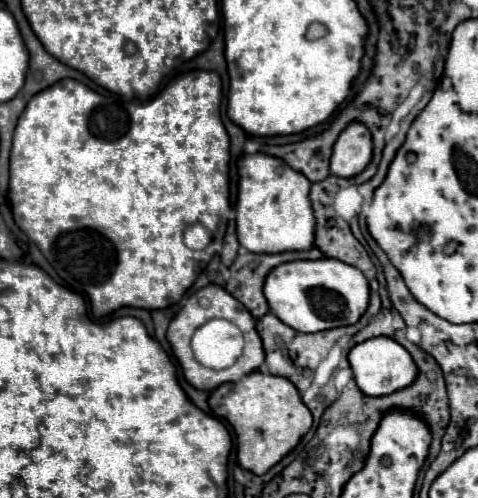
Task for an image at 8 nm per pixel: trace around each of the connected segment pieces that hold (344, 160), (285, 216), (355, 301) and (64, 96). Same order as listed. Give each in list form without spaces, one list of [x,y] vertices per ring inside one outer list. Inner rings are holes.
[[[350,122],[334,144],[330,172],[334,176],[352,178],[360,174],[372,158],[372,134],[364,124]]]
[[[242,154],[238,158],[236,234],[240,246],[250,252],[310,250],[314,244],[314,214],[310,206],[310,180],[294,172],[284,160],[270,154]]]
[[[294,260],[284,262],[266,276],[266,300],[270,312],[298,332],[320,332],[356,324],[368,306],[368,282],[364,274],[340,260]]]
[[[192,70],[184,76],[170,80],[154,98],[144,102],[128,102],[126,98],[102,96],[78,80],[60,80],[50,88],[34,94],[26,104],[24,112],[18,118],[12,150],[10,150],[10,188],[8,198],[12,206],[12,216],[18,228],[40,248],[46,260],[52,264],[56,274],[64,284],[82,296],[88,298],[94,318],[110,316],[114,310],[132,306],[144,310],[160,310],[172,304],[178,304],[184,292],[194,284],[200,270],[210,262],[210,258],[220,252],[222,238],[226,232],[224,216],[230,214],[230,188],[228,188],[228,162],[230,162],[230,140],[220,120],[220,100],[222,100],[222,82],[216,72],[210,70]],[[190,224],[202,224],[212,234],[212,248],[194,252],[184,246],[182,234]]]

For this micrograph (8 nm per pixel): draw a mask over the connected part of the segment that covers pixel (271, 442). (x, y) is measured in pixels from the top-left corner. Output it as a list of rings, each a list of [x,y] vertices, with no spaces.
[[[258,370],[246,374],[238,382],[222,384],[212,390],[208,406],[218,418],[224,418],[234,428],[238,440],[238,464],[258,476],[280,462],[312,426],[312,414],[302,404],[296,386],[286,378],[262,374]]]

